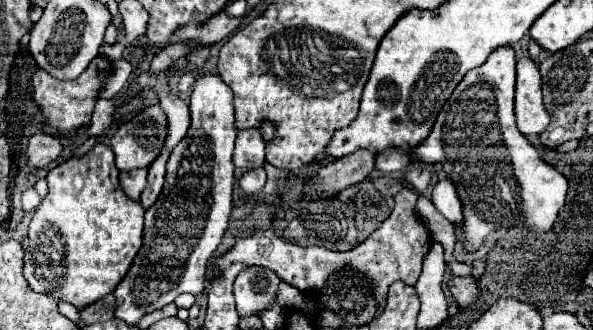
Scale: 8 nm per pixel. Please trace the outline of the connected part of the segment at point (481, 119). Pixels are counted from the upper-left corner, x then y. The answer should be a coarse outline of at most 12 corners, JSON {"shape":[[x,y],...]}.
{"shape":[[514,49],[466,73],[414,147],[468,253],[546,235],[566,177],[516,129]]}

